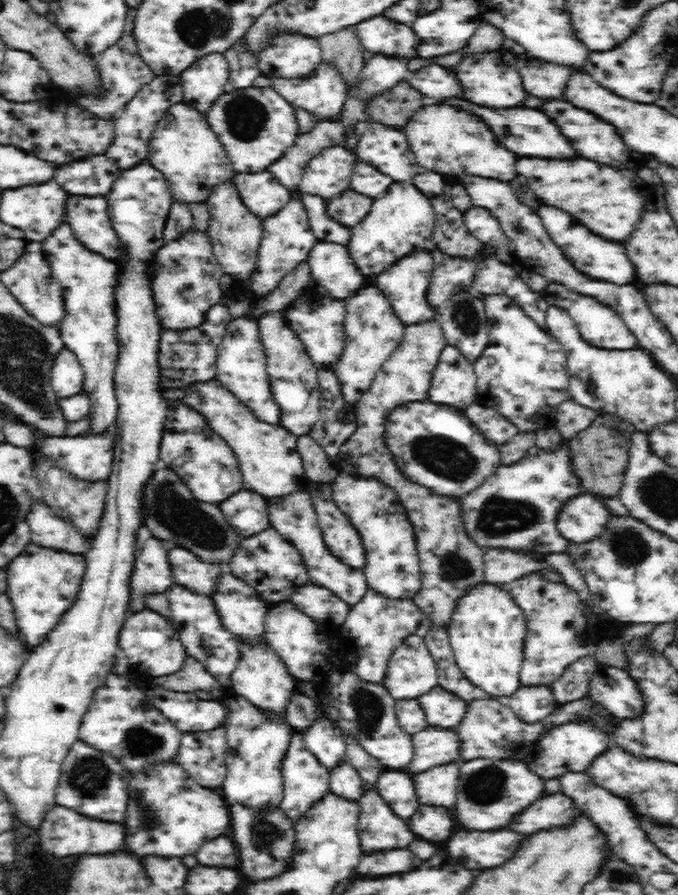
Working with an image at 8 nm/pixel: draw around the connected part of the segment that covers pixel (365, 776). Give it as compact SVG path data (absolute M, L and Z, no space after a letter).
M345 734L345 760L357 770L357 774L363 784L364 790L373 788L374 782L386 771L386 767L379 763L378 759L370 756L362 747L351 737L351 734Z

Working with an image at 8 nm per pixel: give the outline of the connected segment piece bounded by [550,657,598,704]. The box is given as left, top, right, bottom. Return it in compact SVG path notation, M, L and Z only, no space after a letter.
M582 657L572 663L572 666L563 672L558 680L550 684L558 703L572 702L584 698L588 692L590 676L596 672L598 662Z

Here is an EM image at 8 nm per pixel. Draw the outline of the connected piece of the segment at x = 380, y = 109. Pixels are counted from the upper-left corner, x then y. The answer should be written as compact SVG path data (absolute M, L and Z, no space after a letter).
M400 82L383 94L376 94L364 102L366 120L370 123L380 123L386 126L400 126L410 122L412 114L430 104L426 96L414 90L408 82Z

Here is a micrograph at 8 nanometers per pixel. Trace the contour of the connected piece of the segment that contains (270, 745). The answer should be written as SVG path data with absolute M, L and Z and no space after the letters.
M243 696L225 697L229 705L225 720L227 776L222 783L222 796L229 805L243 804L248 808L278 809L283 799L281 761L288 750L294 731L284 721L260 710Z

